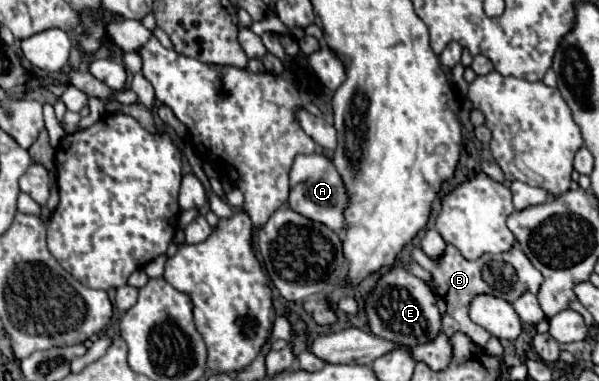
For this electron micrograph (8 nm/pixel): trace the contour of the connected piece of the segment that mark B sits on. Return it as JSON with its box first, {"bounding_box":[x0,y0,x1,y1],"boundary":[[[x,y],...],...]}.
{"bounding_box":[412,244,544,348],"boundary":[[[452,244],[446,246],[446,250],[440,258],[430,258],[420,246],[416,246],[412,250],[412,260],[418,262],[422,268],[426,268],[432,274],[428,286],[436,296],[438,308],[442,310],[442,330],[448,336],[452,336],[456,332],[464,332],[478,348],[484,348],[492,334],[470,320],[470,316],[468,316],[470,300],[476,294],[494,294],[498,298],[514,302],[524,292],[534,292],[536,294],[540,284],[544,282],[544,276],[532,266],[532,262],[520,250],[518,244],[512,246],[508,252],[484,254],[478,260],[466,260]]]}

